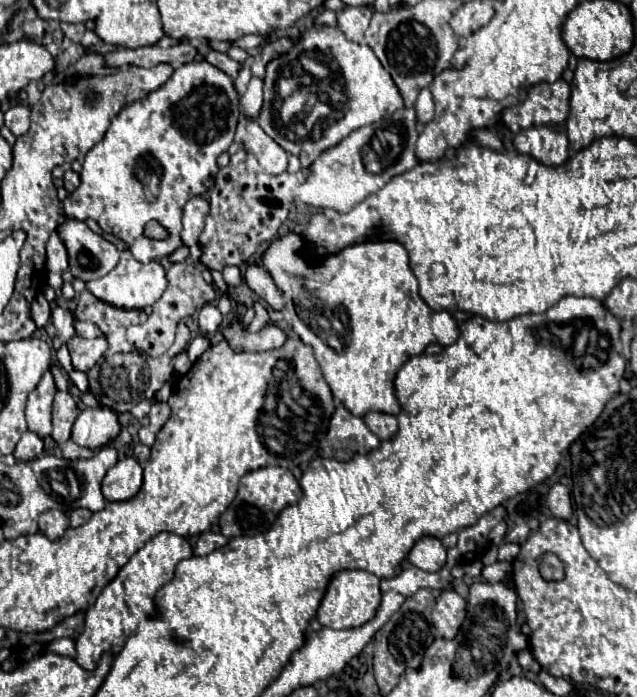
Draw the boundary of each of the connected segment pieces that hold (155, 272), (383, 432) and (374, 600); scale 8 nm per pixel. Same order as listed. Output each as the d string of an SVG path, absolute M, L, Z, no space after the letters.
M122 251L118 265L110 273L106 273L104 277L86 283L86 289L96 299L100 299L100 301L104 301L112 307L118 307L118 309L144 309L148 305L154 305L156 299L160 299L166 285L168 283L166 283L164 267L158 261L140 263L128 251Z
M368 413L364 417L364 423L368 425L368 429L378 435L382 441L388 441L392 437L396 437L398 433L398 419L396 415L384 415L384 413Z
M346 569L346 571L336 573L330 579L330 585L318 605L316 619L320 621L320 625L332 627L332 629L346 629L346 627L362 625L376 613L376 607L380 603L380 587L378 585L380 585L380 579L362 569Z

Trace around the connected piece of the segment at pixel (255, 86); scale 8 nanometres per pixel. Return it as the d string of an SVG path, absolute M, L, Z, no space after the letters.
M252 79L248 83L248 89L246 89L246 93L244 93L240 103L242 103L244 115L248 115L252 119L258 115L258 111L262 107L262 81L260 79Z

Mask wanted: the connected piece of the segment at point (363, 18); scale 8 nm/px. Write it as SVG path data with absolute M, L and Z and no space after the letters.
M348 7L338 13L336 27L352 41L362 43L364 31L368 29L368 19L372 17L372 11L368 7Z

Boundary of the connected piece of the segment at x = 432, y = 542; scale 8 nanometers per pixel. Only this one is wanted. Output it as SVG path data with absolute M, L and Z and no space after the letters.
M422 537L410 549L408 561L422 571L440 571L446 563L446 549L438 537Z

